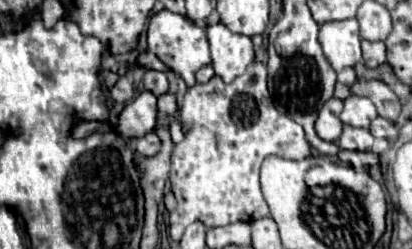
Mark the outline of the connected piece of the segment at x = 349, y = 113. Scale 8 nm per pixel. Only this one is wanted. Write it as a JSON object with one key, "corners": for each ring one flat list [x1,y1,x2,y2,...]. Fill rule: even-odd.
{"corners":[[349,96,345,100,345,108,341,112,341,122,349,126,369,128,371,120,377,118,377,108,369,98,363,96]]}

